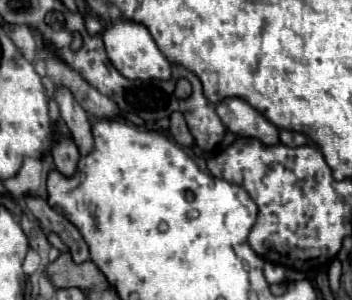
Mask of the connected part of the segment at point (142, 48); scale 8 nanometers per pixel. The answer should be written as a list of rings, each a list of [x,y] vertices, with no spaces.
[[[121,19],[103,31],[103,43],[105,43],[107,55],[113,63],[113,67],[117,67],[117,71],[121,71],[121,75],[125,75],[127,79],[145,81],[145,79],[169,79],[171,77],[169,61],[159,51],[151,33],[143,25],[129,21],[129,19]]]

